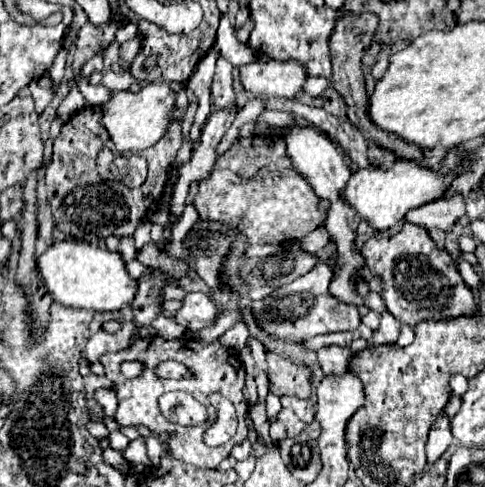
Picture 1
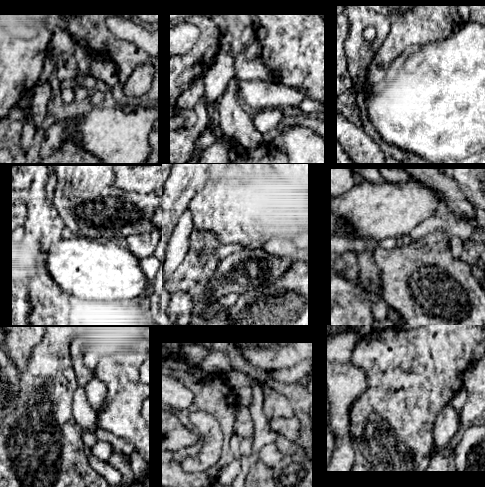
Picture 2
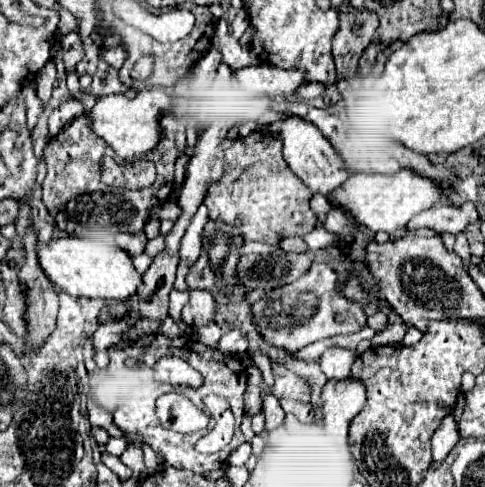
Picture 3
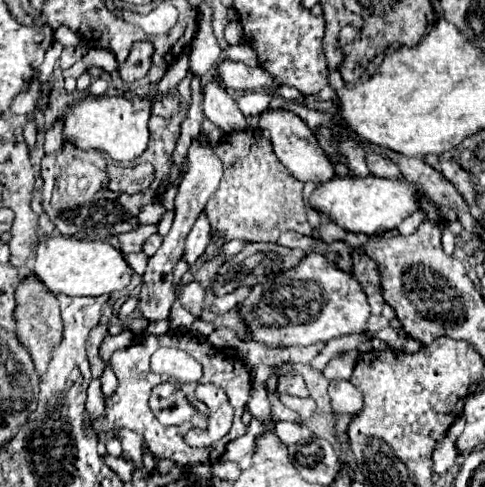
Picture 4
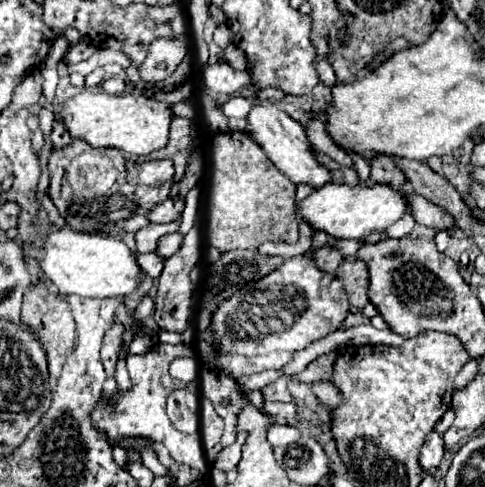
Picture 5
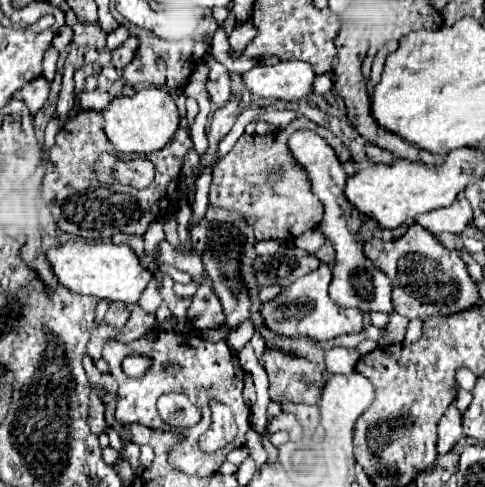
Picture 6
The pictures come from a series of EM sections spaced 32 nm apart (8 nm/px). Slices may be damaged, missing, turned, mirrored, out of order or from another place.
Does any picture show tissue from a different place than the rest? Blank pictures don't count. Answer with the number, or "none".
none

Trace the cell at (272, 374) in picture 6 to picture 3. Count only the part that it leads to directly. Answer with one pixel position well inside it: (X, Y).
(288, 386)

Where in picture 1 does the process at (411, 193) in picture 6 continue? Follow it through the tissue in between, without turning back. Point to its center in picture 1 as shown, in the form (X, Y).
(384, 198)

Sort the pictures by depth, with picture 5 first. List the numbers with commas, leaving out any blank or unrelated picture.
5, 4, 2, 3, 1, 6

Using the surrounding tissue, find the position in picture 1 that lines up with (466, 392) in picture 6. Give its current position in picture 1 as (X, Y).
(457, 396)

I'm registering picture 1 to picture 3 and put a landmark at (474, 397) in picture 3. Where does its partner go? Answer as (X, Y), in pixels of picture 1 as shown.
(465, 401)

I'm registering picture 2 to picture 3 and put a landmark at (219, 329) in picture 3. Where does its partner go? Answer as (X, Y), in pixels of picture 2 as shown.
(207, 347)

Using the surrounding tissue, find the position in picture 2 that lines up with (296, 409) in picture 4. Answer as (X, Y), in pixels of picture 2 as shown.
(281, 430)

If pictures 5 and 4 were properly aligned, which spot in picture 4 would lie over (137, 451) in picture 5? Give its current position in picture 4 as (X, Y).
(120, 447)

